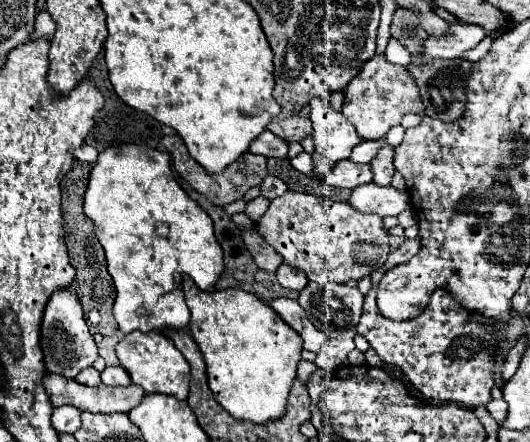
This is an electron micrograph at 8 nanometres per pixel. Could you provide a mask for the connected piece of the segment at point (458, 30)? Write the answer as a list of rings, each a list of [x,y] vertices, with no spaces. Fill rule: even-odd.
[[[448,23],[450,25],[450,35],[444,37],[428,37],[424,43],[424,55],[420,57],[420,63],[428,63],[434,59],[456,59],[464,51],[476,47],[486,35],[480,25],[470,25],[470,23]]]

